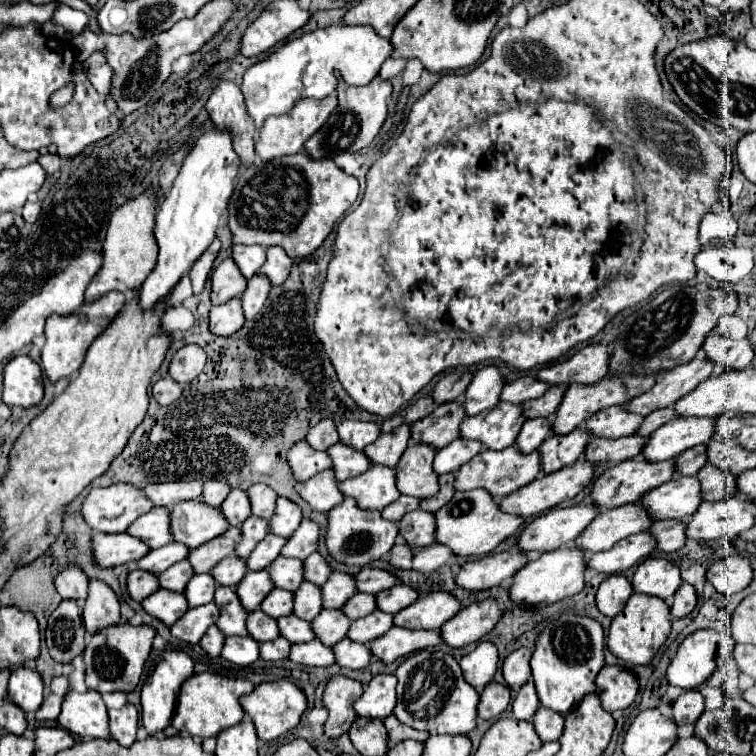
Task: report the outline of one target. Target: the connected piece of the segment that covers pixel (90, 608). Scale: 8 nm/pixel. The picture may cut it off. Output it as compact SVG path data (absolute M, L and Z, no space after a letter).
M99 579L91 581L89 595L83 607L83 619L89 633L95 633L97 629L107 625L115 625L121 619L119 599L105 581L99 581Z

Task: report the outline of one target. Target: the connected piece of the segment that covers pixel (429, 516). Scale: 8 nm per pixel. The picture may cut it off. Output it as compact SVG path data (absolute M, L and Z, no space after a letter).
M417 509L399 521L399 533L411 547L427 547L433 541L433 513Z

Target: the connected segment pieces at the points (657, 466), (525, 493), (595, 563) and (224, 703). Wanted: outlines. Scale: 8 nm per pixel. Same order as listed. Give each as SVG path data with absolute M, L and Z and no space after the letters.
M637 457L629 459L629 461L621 461L617 465L611 465L595 483L593 483L593 491L591 491L591 499L595 505L599 505L601 509L613 509L625 503L635 503L637 497L641 497L641 493L647 493L649 489L655 489L657 485L663 485L665 481L671 481L677 475L677 469L673 469L673 461L661 461L661 463L653 463L653 461L639 461Z
M583 457L583 459L579 459L579 461L573 463L573 465L567 465L567 467L559 469L559 471L555 471L555 473L547 473L547 475L543 475L543 477L531 481L529 485L517 489L517 493L511 493L509 497L505 497L505 499L501 501L501 509L503 509L505 513L521 515L521 517L525 517L525 519L527 519L527 517L535 517L535 515L541 515L541 513L545 513L545 511L557 507L559 503L569 501L569 499L573 499L575 495L579 495L579 493L591 483L593 473L595 473L595 465L593 465L591 461L585 461L585 457Z
M649 531L635 533L631 537L621 539L613 549L599 551L589 559L589 567L601 571L601 573L621 573L633 565L637 565L641 559L651 555L655 551L653 537L649 537Z
M193 673L185 683L181 685L177 709L173 715L171 725L177 731L189 731L193 737L215 737L219 731L237 725L243 719L243 709L239 705L241 695L249 695L253 691L253 683L245 679L231 679L215 673Z

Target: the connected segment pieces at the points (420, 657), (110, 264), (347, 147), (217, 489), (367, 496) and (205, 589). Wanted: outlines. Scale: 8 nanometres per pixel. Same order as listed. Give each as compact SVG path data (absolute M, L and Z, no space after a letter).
M423 649L409 655L395 671L397 683L397 705L395 717L419 731L429 733L469 733L475 727L479 693L463 679L457 659L445 651Z
M145 193L137 199L127 201L123 207L119 207L109 223L107 239L103 243L103 267L93 277L85 291L85 301L95 301L111 291L135 291L141 287L145 277L155 269L157 265L157 245L153 241L153 211L155 211L155 195Z
M379 77L371 81L365 87L351 87L345 81L339 81L337 85L339 105L327 119L327 123L313 135L309 141L305 141L303 151L309 153L313 159L333 159L345 151L357 153L359 149L367 147L375 135L379 133L385 117L387 117L387 101L391 97L391 83L381 81Z
M207 481L203 487L203 501L213 507L219 507L229 493L231 489L229 485L225 485L225 481Z
M371 465L367 473L339 483L339 489L343 495L355 497L359 507L379 511L401 495L397 489L397 469L385 465Z
M211 573L193 575L191 581L185 587L185 595L187 595L189 607L199 607L199 605L211 603L215 589L217 589L217 581L213 581Z

